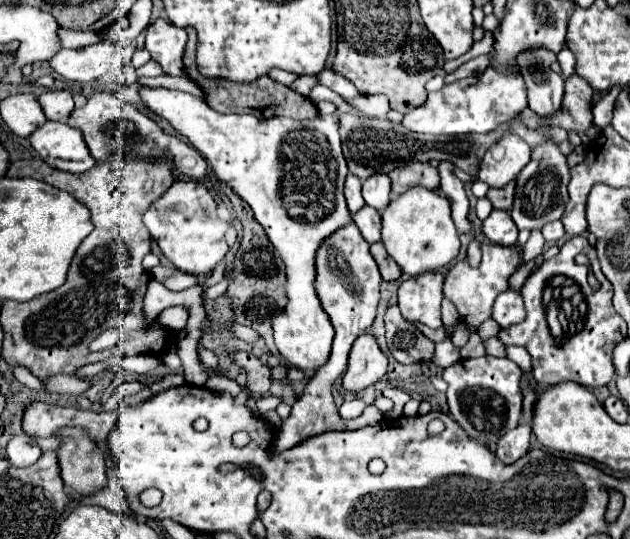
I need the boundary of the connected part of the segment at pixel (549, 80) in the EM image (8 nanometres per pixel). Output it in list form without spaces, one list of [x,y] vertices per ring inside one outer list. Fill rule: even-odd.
[[[547,49],[525,51],[519,55],[519,67],[527,83],[529,107],[539,117],[551,117],[561,109],[563,99],[563,79],[551,71],[555,55]]]

